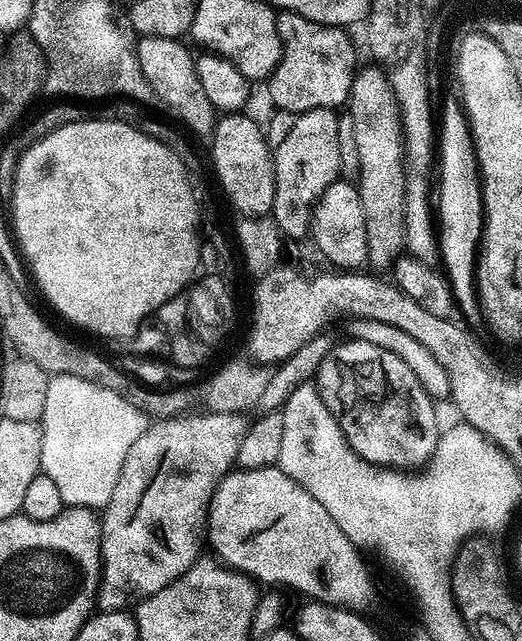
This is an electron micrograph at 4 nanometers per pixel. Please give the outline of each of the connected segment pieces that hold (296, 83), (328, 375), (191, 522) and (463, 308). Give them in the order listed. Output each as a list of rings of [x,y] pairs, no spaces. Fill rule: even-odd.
[[[281,11],[276,18],[280,42],[284,49],[280,61],[271,76],[266,81],[268,96],[276,103],[275,107],[281,112],[305,112],[315,108],[331,108],[333,110],[347,105],[348,95],[352,89],[352,79],[358,71],[356,64],[356,48],[345,29],[332,28],[328,24],[319,24],[310,18],[302,18],[302,14]]]
[[[345,339],[345,344],[337,343],[330,350],[330,354],[326,354],[326,358],[320,363],[320,368],[314,377],[314,383],[320,390],[320,397],[326,402],[326,406],[330,410],[330,414],[334,414],[334,418],[338,422],[338,426],[342,430],[342,434],[346,438],[348,445],[360,455],[363,460],[371,464],[378,465],[379,468],[387,470],[408,470],[404,468],[416,468],[412,470],[420,470],[428,464],[432,459],[432,455],[436,450],[436,444],[440,441],[440,433],[442,424],[436,421],[436,408],[432,397],[426,394],[426,390],[418,382],[418,378],[414,378],[414,374],[410,371],[410,366],[406,366],[406,362],[402,362],[402,358],[397,358],[395,354],[390,354],[390,350],[383,343],[371,344],[371,339],[362,340]]]
[[[205,411],[204,416],[177,415],[149,423],[148,429],[130,446],[126,462],[118,474],[114,494],[102,510],[100,521],[100,588],[96,591],[96,608],[101,612],[118,612],[158,594],[174,582],[201,555],[202,533],[206,528],[212,492],[220,480],[233,471],[238,446],[242,446],[246,420],[243,415]]]
[[[453,95],[442,104],[442,130],[438,132],[438,160],[440,162],[440,194],[438,196],[438,250],[444,262],[445,275],[455,298],[455,307],[462,312],[465,327],[481,330],[486,322],[480,313],[474,278],[479,243],[483,235],[483,189],[476,161],[471,129],[459,99]]]

